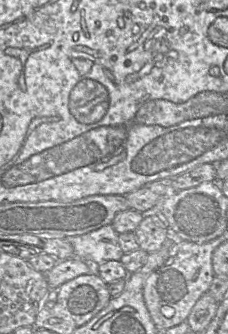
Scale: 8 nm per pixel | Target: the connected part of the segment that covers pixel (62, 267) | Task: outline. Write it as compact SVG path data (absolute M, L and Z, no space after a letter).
M110 224L87 234L65 237L73 246L74 257L58 261L45 273L49 288L57 288L81 275L95 274L95 267L101 264L120 261L124 253L118 236Z

